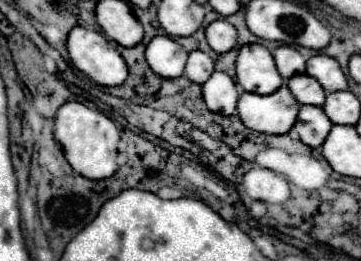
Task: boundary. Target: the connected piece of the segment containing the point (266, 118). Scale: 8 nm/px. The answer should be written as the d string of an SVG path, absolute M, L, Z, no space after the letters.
M283 85L271 95L241 93L237 101L237 115L243 125L253 131L283 135L293 127L299 107L301 105L295 97L291 97L287 85Z

